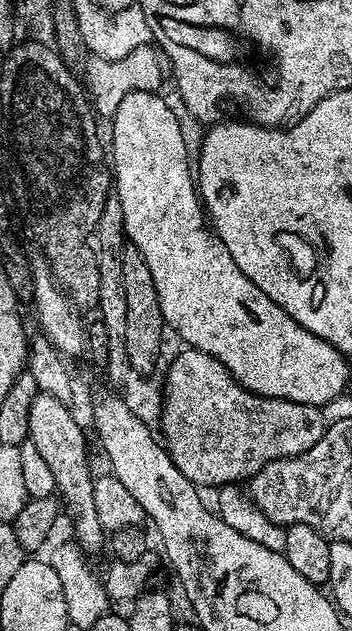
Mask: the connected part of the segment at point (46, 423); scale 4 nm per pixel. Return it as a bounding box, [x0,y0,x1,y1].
[28,392,107,552]

